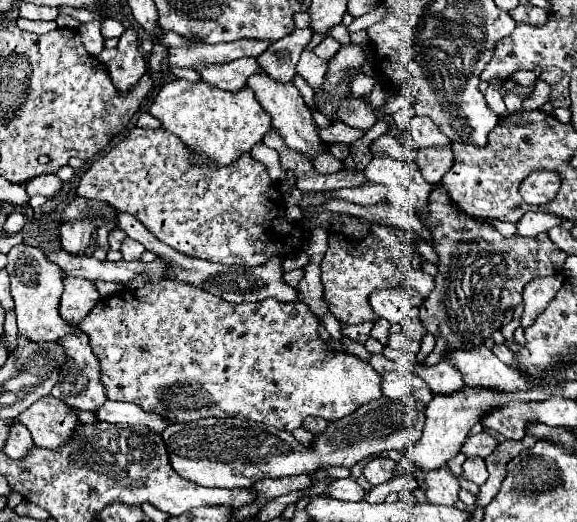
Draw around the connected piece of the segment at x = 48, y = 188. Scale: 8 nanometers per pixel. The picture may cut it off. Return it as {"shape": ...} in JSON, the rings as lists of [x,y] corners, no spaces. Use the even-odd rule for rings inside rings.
{"shape":[[[39,175],[27,181],[29,195],[45,195],[49,199],[49,197],[55,197],[59,189],[61,189],[61,179],[55,175]]]}

